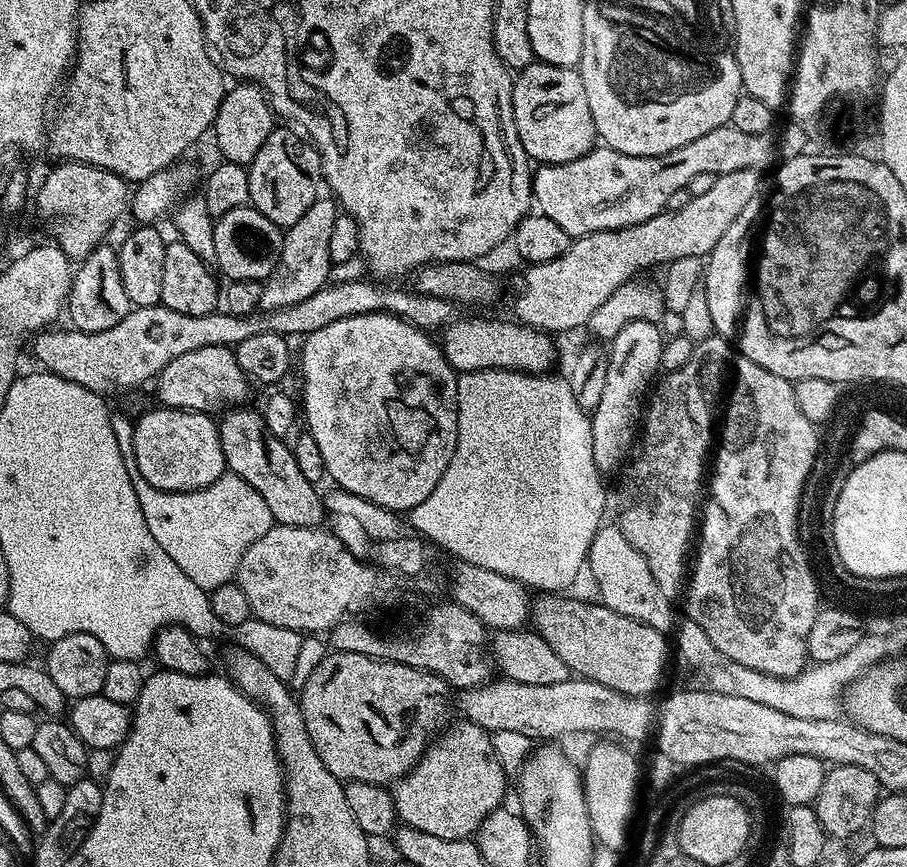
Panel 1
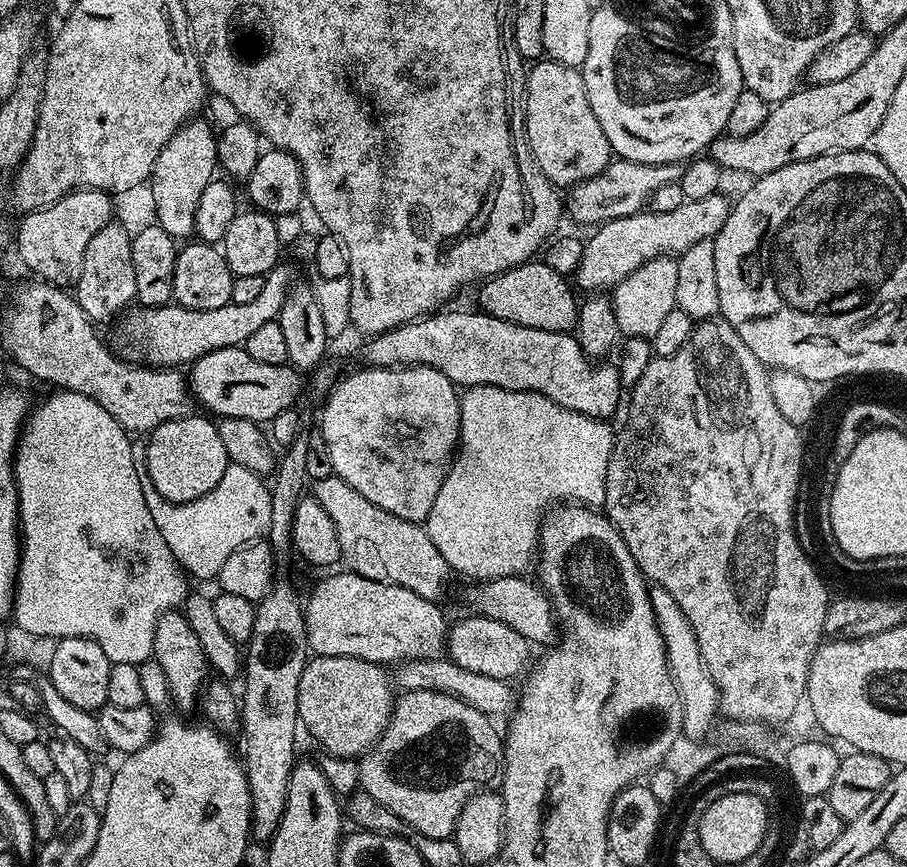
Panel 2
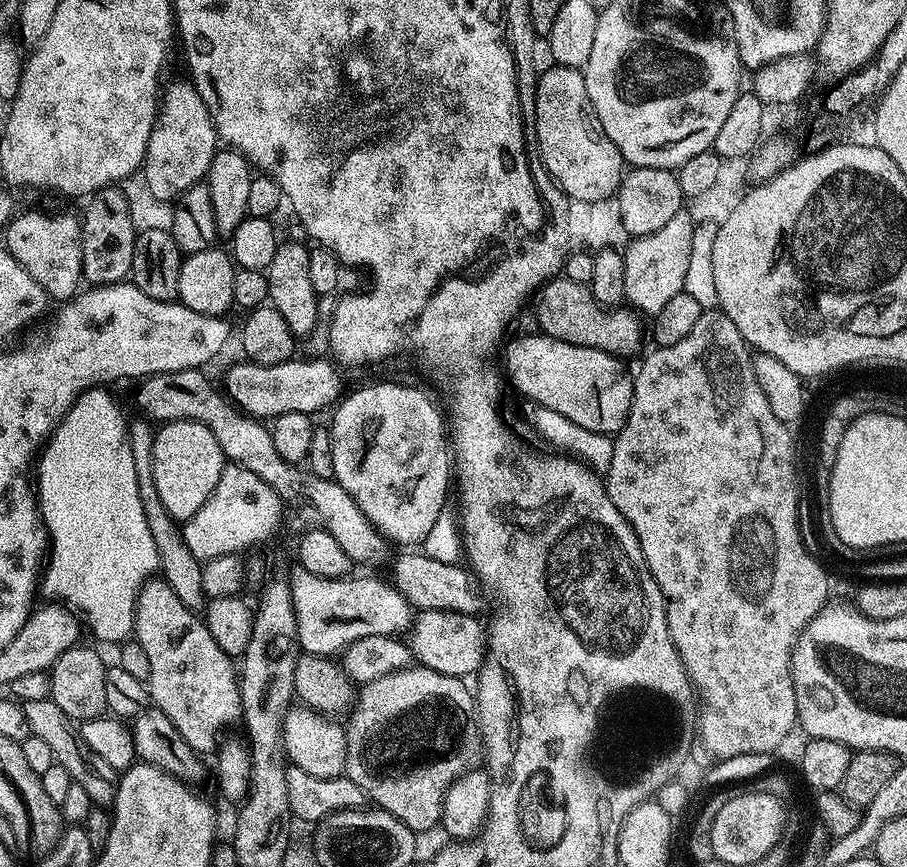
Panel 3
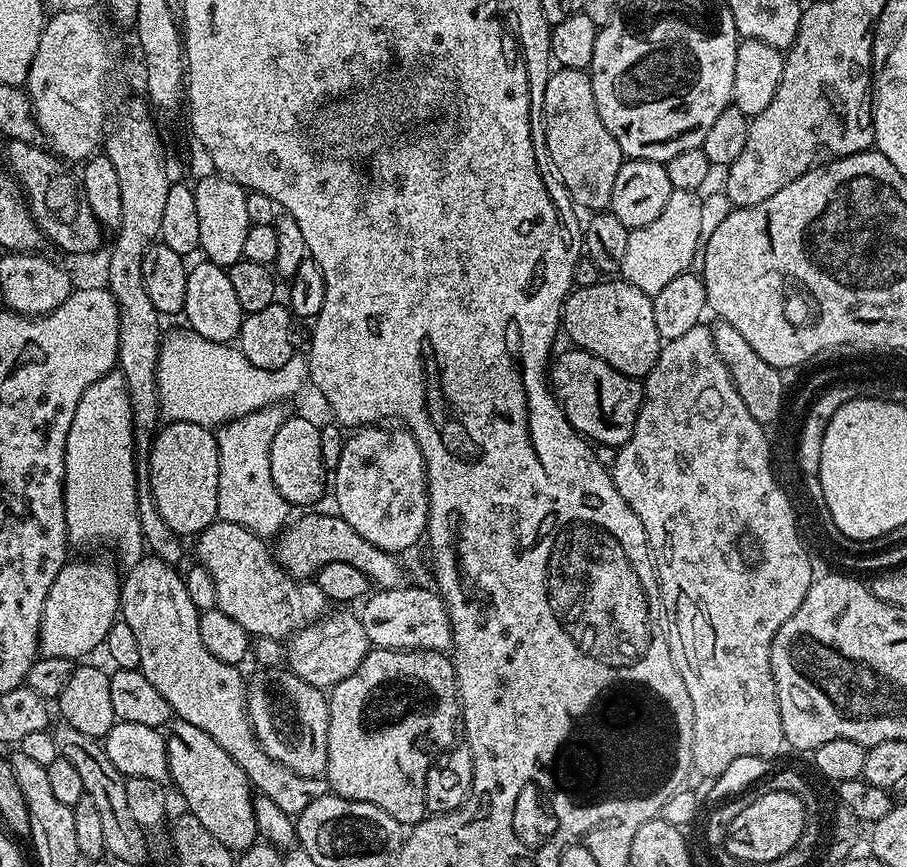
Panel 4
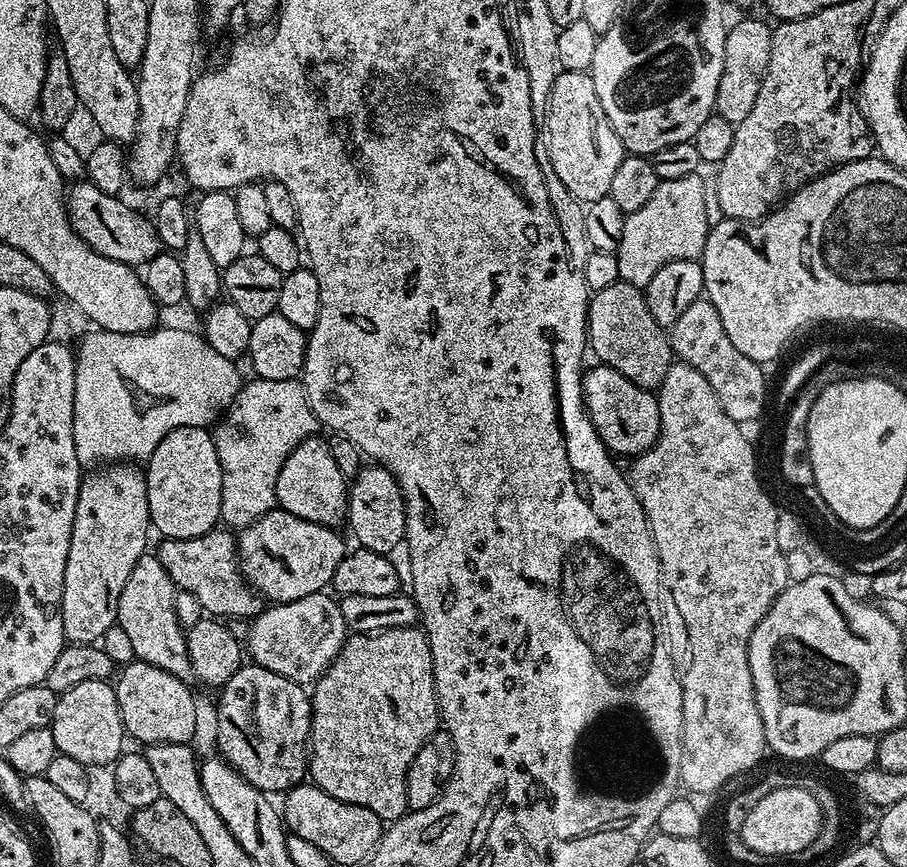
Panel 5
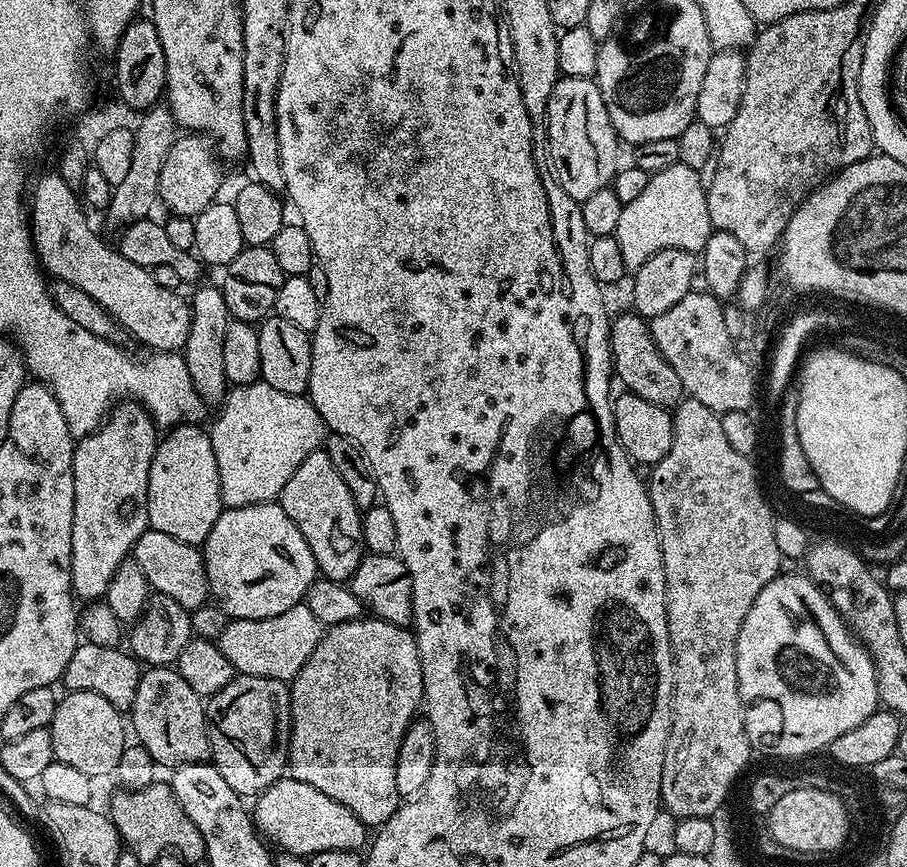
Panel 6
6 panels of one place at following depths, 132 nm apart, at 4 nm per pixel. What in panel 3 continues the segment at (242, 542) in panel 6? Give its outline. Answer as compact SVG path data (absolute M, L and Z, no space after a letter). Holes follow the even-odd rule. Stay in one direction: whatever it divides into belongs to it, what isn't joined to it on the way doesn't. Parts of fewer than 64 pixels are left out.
M420 550L401 552L404 553L392 564L390 580L397 591L406 597L413 609L461 612L467 616L476 616L479 613L481 593L467 567L460 564L437 562L434 558L424 555Z

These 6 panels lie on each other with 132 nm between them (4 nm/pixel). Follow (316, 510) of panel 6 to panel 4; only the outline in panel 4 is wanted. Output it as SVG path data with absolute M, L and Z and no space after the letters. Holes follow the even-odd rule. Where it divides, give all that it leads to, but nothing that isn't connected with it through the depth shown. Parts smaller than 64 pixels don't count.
M289 415L278 426L278 434L274 434L274 442L270 442L270 478L274 478L274 486L278 486L278 494L290 506L296 504L312 504L324 492L324 475L326 469L322 462L321 425L307 420L304 416Z

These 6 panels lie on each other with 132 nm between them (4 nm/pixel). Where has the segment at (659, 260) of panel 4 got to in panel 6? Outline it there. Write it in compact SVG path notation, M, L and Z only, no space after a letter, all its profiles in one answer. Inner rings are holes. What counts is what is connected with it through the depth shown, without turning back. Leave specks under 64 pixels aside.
M685 164L666 166L666 170L651 173L646 190L642 190L634 202L624 205L614 235L622 249L625 269L640 268L642 262L646 262L646 258L654 258L658 250L703 253L714 229L706 206L706 184L703 179L700 181L700 176L697 169Z

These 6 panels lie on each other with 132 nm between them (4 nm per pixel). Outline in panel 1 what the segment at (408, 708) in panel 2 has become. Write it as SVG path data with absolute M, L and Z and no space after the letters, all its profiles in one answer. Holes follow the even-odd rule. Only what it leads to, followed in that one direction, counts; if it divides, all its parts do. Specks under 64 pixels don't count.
M460 718L457 721L457 724L450 725L444 733L441 731L429 743L416 764L395 781L391 793L401 825L414 830L422 830L425 834L435 834L437 838L466 840L475 837L478 826L482 826L482 822L495 808L505 803L504 777L506 777L506 771L495 754L490 733L482 726L471 724L469 720Z

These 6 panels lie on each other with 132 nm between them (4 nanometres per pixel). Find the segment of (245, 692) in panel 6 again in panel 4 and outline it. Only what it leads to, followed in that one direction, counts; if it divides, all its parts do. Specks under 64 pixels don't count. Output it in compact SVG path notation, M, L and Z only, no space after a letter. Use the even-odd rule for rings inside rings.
M260 670L257 676L247 681L248 686L248 720L252 723L252 729L256 735L256 741L262 746L262 750L266 750L266 754L274 762L282 762L282 766L286 766L290 770L294 770L294 774L302 774L303 776L323 777L328 771L328 696L321 689L310 686L310 682L302 682L302 678L298 678L290 670Z

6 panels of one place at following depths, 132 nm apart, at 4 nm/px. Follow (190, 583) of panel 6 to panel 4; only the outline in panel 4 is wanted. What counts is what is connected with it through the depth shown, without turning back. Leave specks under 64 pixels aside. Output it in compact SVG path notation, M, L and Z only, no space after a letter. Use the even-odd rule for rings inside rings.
M217 518L207 530L195 537L196 556L199 567L205 568L214 578L214 586L218 590L216 607L222 614L230 614L242 630L246 630L249 637L265 636L283 641L297 632L301 632L306 626L310 626L325 615L330 602L318 590L318 586L311 580L295 580L285 568L281 568L280 561L276 559L273 549L266 545L265 537L255 536L250 530L238 526L234 522L226 522Z

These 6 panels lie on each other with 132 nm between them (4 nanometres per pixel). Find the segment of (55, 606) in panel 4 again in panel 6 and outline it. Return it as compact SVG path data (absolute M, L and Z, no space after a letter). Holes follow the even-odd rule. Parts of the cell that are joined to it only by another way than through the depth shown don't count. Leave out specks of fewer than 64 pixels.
M131 398L115 405L96 431L75 441L70 574L73 593L81 601L96 602L107 597L118 566L129 559L132 547L149 529L148 479L157 443L158 429L151 414Z

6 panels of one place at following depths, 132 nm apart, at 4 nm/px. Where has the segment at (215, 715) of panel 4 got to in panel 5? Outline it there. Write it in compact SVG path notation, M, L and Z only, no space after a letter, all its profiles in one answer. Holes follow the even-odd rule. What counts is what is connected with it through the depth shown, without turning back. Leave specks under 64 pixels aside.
M146 554L134 562L134 570L130 570L130 578L126 578L126 586L122 586L122 598L118 598L116 624L130 638L134 645L137 660L146 662L150 666L158 666L158 670L166 670L170 674L181 678L192 676L192 667L188 657L188 638L185 629L180 627L180 620L176 617L176 583L166 574L166 566L154 554Z

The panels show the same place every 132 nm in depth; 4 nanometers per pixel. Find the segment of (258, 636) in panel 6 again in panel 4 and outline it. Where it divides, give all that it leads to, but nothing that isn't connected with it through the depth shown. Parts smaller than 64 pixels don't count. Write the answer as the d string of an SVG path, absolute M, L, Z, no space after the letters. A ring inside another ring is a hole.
M348 610L336 611L340 612L334 613L333 616L325 614L310 626L303 628L301 632L295 633L286 644L286 664L290 671L298 678L302 678L302 682L310 682L310 686L321 690L330 690L338 682L350 678L350 674L354 674L354 670L358 670L358 666L370 651L366 630L362 630L359 615L352 613L351 616Z

